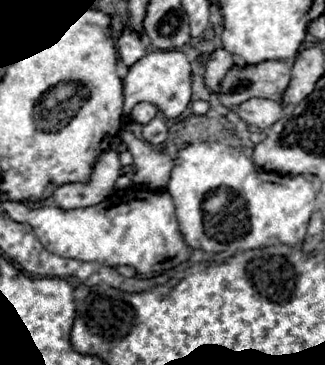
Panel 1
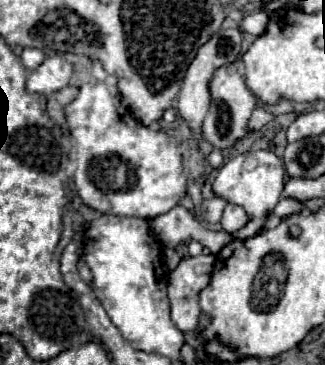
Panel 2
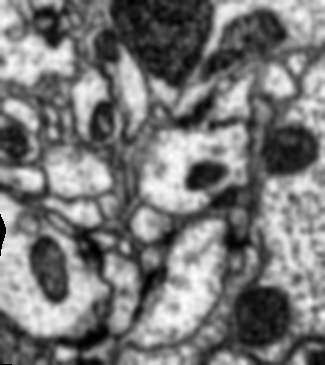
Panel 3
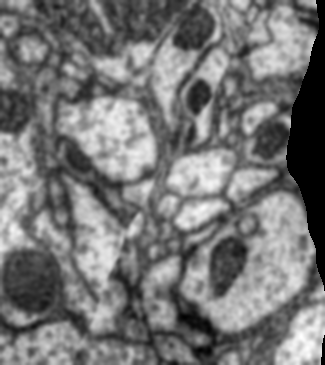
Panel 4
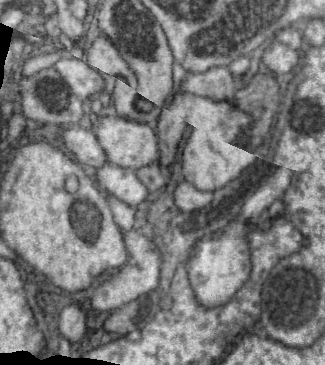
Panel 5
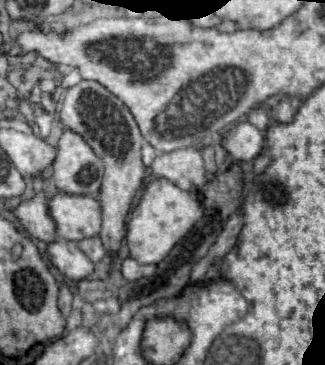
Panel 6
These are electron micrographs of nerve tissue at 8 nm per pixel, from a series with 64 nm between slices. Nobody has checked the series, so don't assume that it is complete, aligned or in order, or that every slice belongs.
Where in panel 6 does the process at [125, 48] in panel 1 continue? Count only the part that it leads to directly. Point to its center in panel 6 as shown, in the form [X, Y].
[65, 256]

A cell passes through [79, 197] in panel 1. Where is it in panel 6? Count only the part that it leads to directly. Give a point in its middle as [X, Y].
[64, 356]

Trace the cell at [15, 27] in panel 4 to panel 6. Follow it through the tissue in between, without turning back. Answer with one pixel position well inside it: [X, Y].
[283, 113]

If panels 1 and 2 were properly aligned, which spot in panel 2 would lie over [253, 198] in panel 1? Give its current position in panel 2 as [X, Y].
[114, 139]

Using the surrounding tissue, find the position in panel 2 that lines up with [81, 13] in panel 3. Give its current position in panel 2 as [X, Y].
[251, 20]

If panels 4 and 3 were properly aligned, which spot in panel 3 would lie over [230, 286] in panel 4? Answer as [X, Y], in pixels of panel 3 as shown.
[44, 284]

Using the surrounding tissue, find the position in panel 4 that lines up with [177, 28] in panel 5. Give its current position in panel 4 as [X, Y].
[147, 36]

